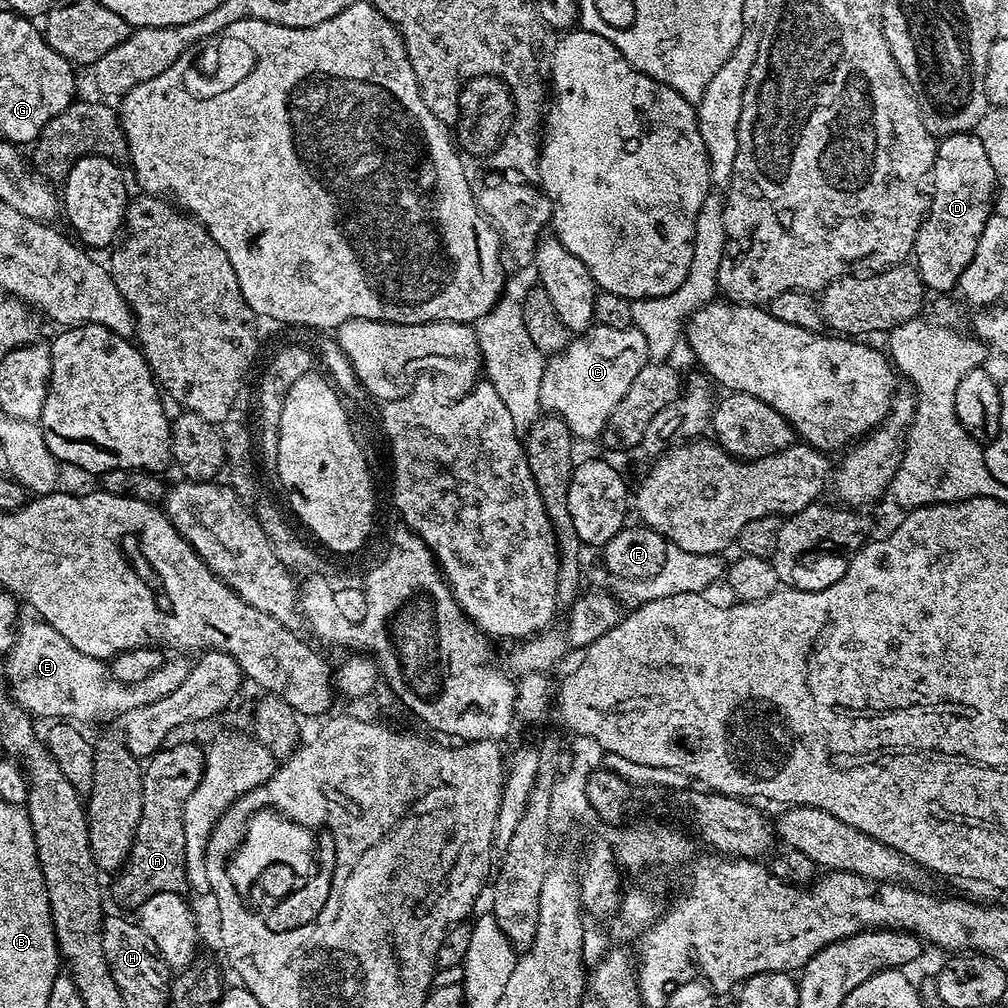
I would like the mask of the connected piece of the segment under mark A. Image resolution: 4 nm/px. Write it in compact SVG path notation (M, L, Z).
M171 744L161 747L143 769L142 818L128 861L115 877L116 892L128 904L137 903L136 888L183 893L189 887L184 857L183 808L203 776L206 752L196 744Z

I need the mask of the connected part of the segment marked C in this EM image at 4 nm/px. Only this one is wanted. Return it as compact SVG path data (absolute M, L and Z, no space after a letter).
M596 324L587 332L579 333L562 351L547 357L542 374L540 407L545 413L560 416L580 440L599 441L604 434L614 406L622 402L630 382L634 382L638 370L649 363L646 338L636 327L614 330L614 326Z

